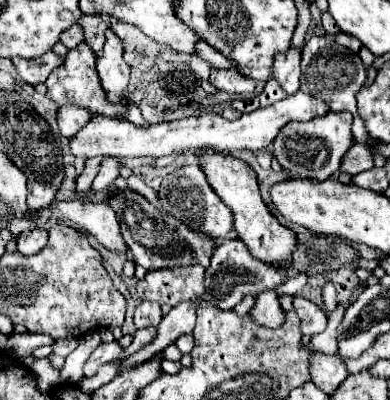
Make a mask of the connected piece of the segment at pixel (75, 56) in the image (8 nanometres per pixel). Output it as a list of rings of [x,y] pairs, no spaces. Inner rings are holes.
[[[86,42],[68,50],[64,64],[58,66],[56,70],[52,70],[52,74],[46,80],[46,86],[48,86],[48,98],[56,106],[76,104],[76,106],[82,106],[82,108],[90,110],[92,114],[102,114],[102,116],[112,116],[112,118],[120,116],[118,106],[106,102],[106,94],[102,94],[102,86],[100,86],[98,72],[96,72],[96,54]]]

